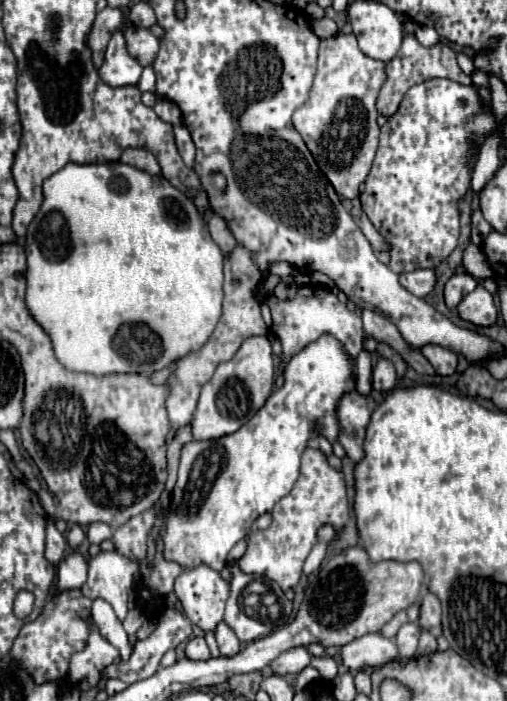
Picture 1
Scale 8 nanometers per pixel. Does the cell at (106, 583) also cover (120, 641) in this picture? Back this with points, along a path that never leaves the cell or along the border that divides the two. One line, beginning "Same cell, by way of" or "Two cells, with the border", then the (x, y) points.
Two cells, with the border (93, 601), (97, 599), (106, 600), (108, 604), (112, 605), (116, 616), (123, 621)

